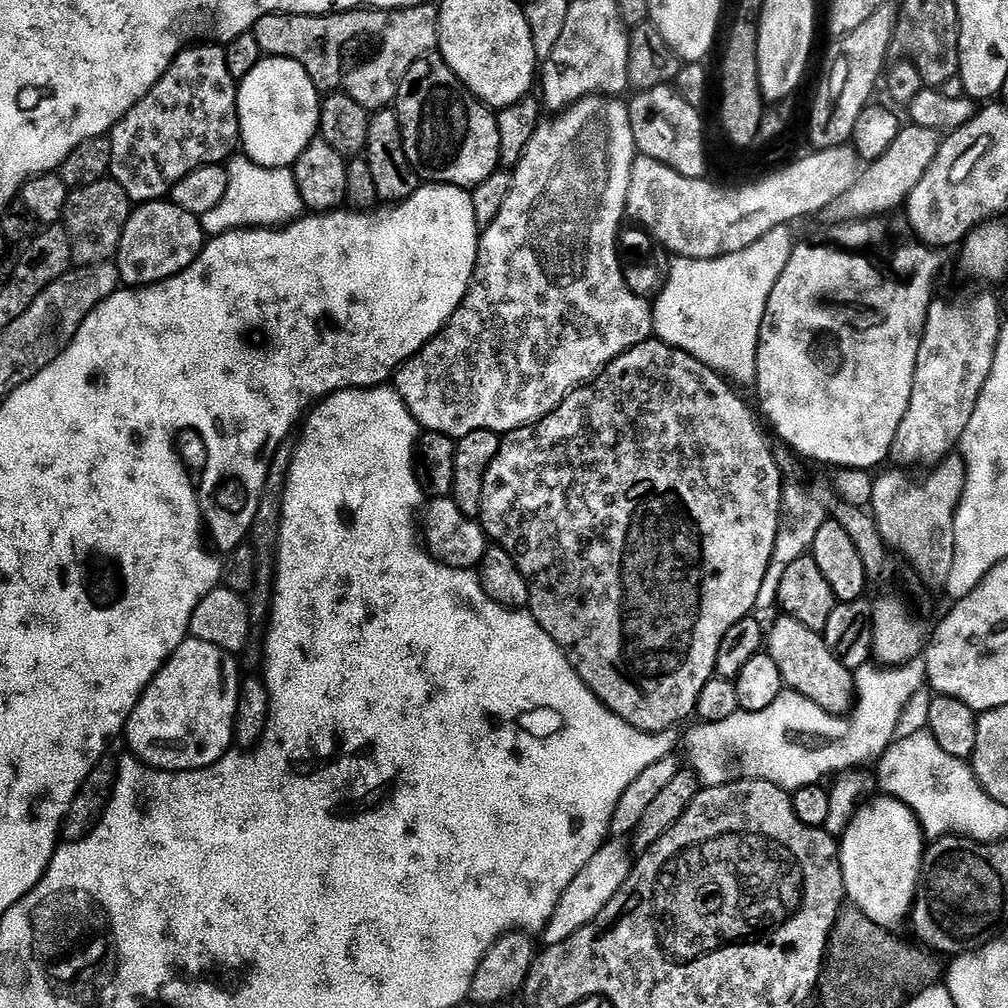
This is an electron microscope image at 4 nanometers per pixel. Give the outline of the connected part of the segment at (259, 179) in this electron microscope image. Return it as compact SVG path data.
M236 154L227 161L228 185L222 202L214 206L200 224L209 237L235 232L237 228L270 228L287 226L299 219L305 211L304 202L295 184L295 174L286 168L263 168L243 154Z

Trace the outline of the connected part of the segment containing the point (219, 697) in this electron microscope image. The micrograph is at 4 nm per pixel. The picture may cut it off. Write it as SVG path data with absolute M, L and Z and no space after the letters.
M185 638L178 646L178 650L174 650L174 654L170 659L160 667L158 674L144 689L144 693L140 695L140 701L134 706L126 725L126 737L128 736L127 751L142 763L147 764L149 768L159 768L161 772L189 772L199 768L208 768L214 762L221 760L233 747L236 734L236 707L240 697L242 672L236 669L236 664L232 660L235 659L229 653L223 652L218 646L210 646L210 642Z

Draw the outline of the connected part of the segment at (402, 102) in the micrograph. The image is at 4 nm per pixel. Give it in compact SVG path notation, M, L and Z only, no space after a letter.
M424 56L402 78L396 91L394 111L402 132L402 146L413 172L424 184L449 184L455 188L471 190L486 182L501 167L499 130L493 109L481 104L450 70L443 56Z

